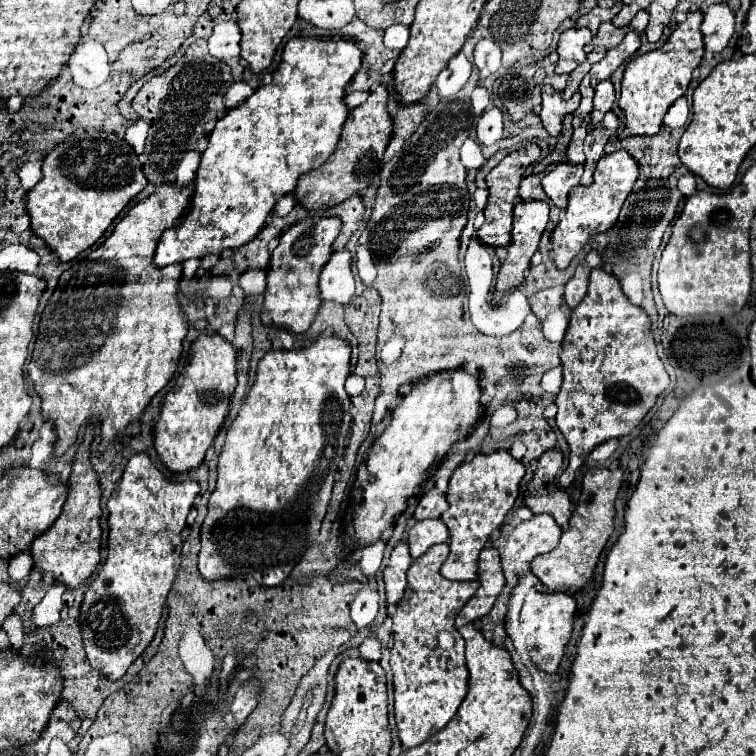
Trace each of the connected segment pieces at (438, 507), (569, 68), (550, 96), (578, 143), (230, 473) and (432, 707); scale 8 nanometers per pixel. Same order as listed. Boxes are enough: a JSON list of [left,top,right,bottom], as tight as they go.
[[414,487,448,521],[556,29,592,73],[540,85,580,137],[566,123,586,165],[198,333,352,587],[392,543,478,749]]

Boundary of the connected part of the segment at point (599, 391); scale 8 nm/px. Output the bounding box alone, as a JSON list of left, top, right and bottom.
[556,267,670,487]

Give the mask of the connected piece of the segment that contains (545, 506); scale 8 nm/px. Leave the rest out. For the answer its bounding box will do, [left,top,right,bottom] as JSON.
[524,449,570,527]

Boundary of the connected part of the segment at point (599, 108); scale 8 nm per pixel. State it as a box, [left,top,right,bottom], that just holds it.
[590,79,614,125]

